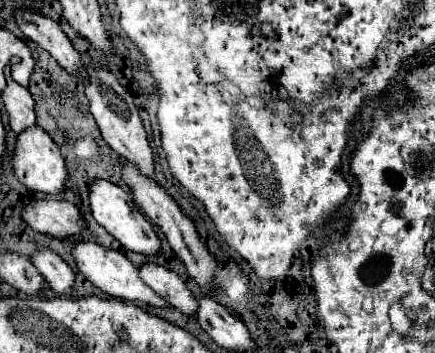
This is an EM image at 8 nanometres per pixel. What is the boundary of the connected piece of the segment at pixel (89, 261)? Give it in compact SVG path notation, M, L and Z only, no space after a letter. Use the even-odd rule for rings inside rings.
M76 242L72 248L72 258L76 260L78 270L84 274L86 280L90 280L96 288L100 288L102 292L120 298L120 300L130 300L130 302L146 302L150 306L166 306L166 302L152 292L152 288L148 288L140 276L138 276L138 268L126 260L124 254L104 248L96 242Z

